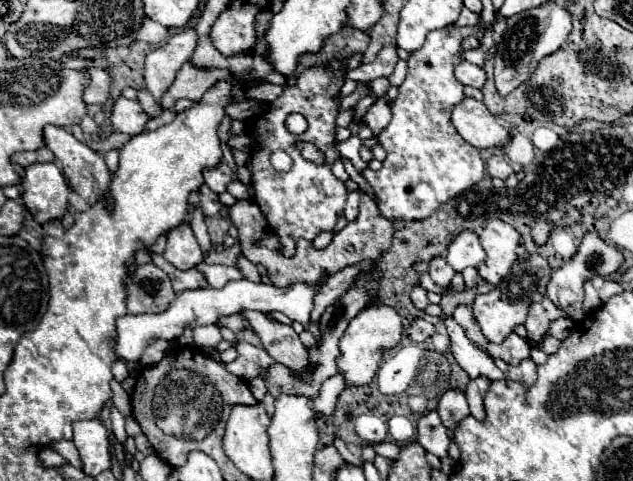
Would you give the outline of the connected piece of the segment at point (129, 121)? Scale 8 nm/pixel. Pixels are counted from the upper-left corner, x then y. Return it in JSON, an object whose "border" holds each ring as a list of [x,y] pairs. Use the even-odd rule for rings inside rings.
{"border":[[[120,96],[112,106],[110,122],[118,132],[136,136],[136,134],[144,132],[146,120],[148,120],[148,114],[140,108],[140,104],[136,100],[128,100],[128,98]]]}

